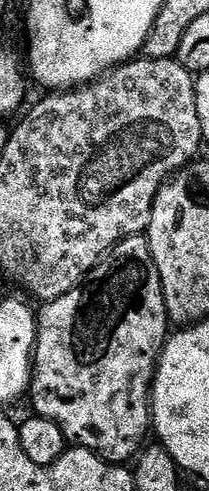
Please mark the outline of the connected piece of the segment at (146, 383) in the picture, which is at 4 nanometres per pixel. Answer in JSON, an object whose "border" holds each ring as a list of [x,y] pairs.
{"border":[[[145,235],[119,240],[103,259],[100,272],[103,276],[95,275],[68,294],[49,301],[43,307],[46,309],[37,313],[38,342],[28,400],[34,403],[37,415],[62,427],[67,441],[122,466],[139,455],[142,439],[152,428],[152,385],[158,357],[168,339],[168,317],[160,270],[156,270],[150,241]]]}

